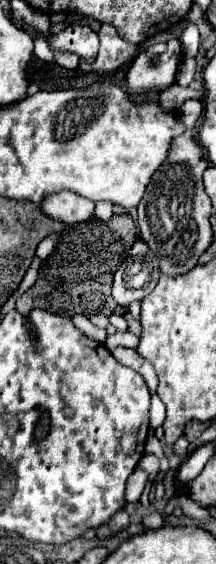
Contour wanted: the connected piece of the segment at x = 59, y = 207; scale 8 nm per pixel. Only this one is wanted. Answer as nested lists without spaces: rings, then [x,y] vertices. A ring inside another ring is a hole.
[[[59,191],[43,199],[41,213],[65,223],[83,223],[93,217],[95,203],[71,191]]]

